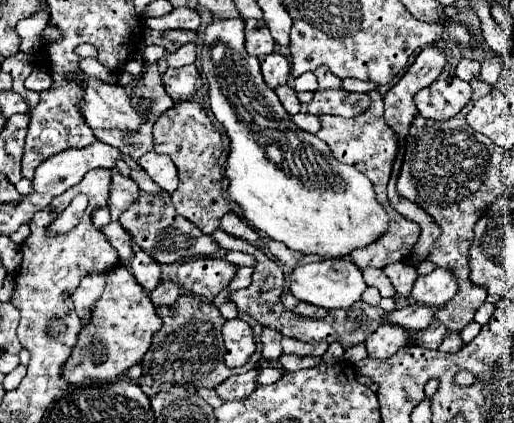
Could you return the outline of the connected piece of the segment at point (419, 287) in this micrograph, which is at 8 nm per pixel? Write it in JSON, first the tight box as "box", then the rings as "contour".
{"box":[411,269,457,307],"contour":[[[435,269],[429,275],[417,279],[411,289],[411,299],[429,307],[443,307],[457,293],[457,283],[451,271]]]}

